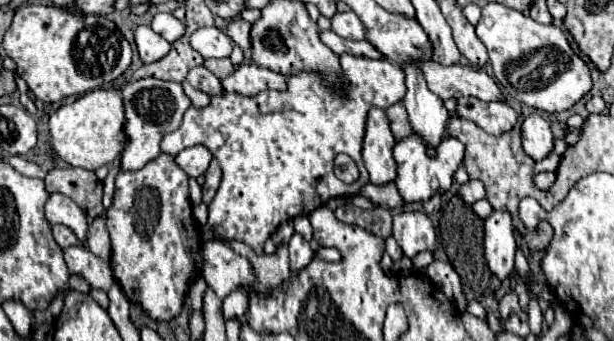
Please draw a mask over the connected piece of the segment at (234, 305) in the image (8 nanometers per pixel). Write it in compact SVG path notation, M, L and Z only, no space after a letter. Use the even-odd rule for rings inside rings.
M237 289L231 295L227 295L223 299L223 317L225 321L229 319L243 319L245 317L245 309L247 309L247 289Z

